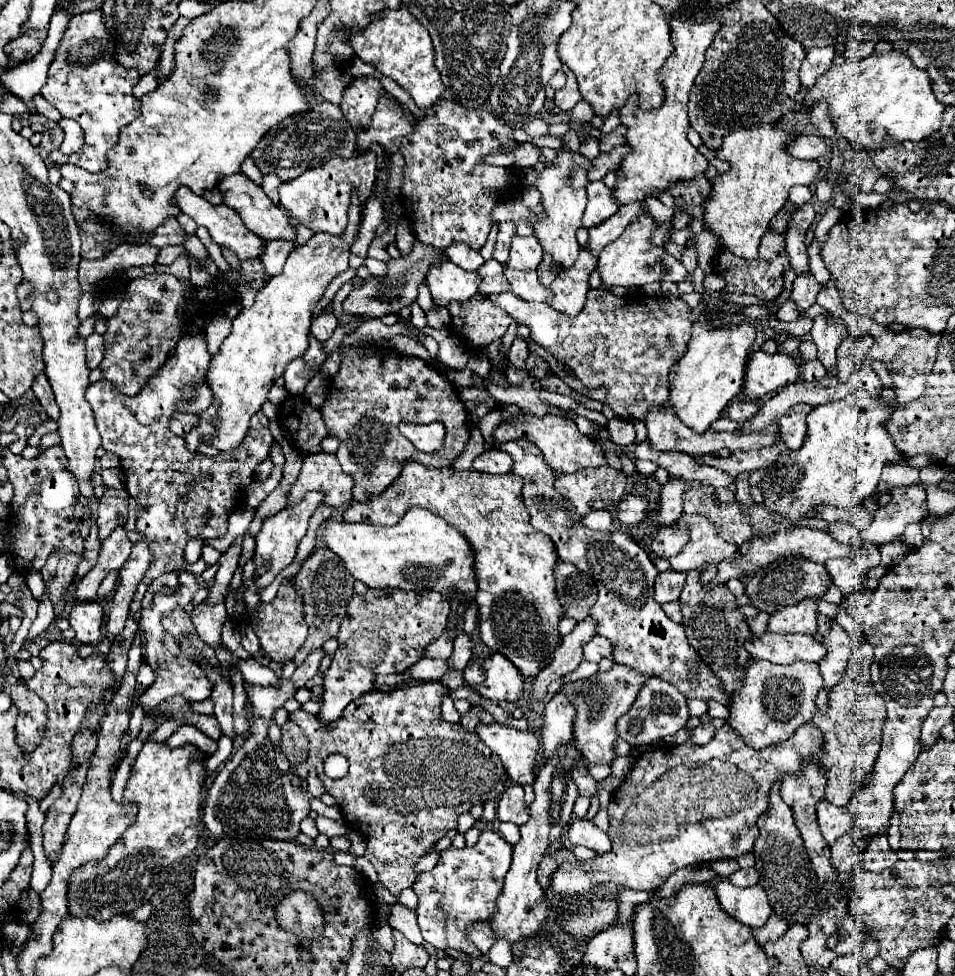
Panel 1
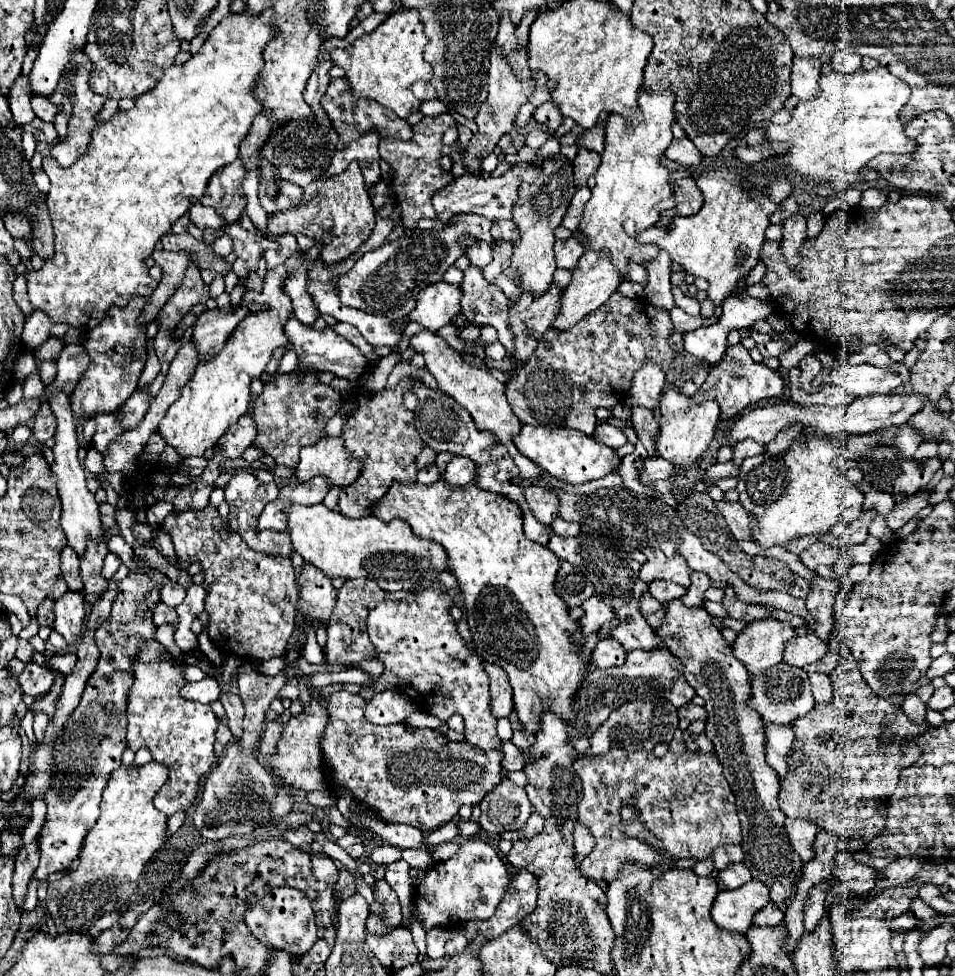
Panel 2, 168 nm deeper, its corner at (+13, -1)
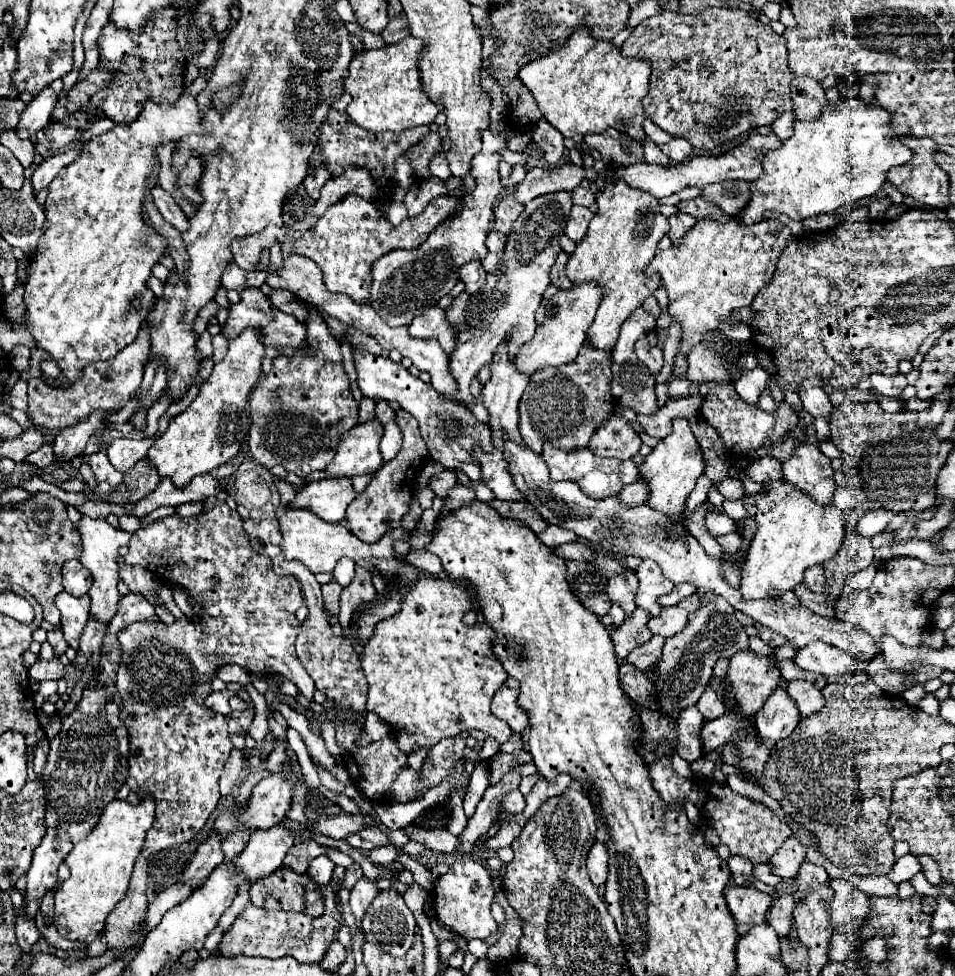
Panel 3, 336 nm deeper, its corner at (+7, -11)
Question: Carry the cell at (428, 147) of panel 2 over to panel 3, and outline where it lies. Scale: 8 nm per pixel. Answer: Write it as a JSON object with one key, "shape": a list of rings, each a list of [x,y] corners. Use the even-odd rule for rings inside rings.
{"shape":[[[435,131],[427,133],[413,149],[407,151],[411,167],[413,167],[413,171],[415,171],[415,175],[419,179],[431,179],[433,177],[431,171],[429,171],[429,163],[441,151],[443,151],[443,147],[441,147],[441,135],[435,133]]]}

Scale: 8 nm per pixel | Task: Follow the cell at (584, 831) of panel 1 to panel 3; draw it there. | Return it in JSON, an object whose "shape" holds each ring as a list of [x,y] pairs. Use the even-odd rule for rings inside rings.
{"shape":[[[593,843],[587,855],[587,871],[593,885],[603,885],[607,879],[607,849],[603,843]]]}

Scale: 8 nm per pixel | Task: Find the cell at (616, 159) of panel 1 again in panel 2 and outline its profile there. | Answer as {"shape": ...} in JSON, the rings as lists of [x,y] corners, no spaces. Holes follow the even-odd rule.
{"shape":[[[579,147],[577,157],[573,159],[573,173],[575,173],[575,185],[585,187],[589,175],[593,175],[599,167],[599,155],[593,151],[587,151]]]}

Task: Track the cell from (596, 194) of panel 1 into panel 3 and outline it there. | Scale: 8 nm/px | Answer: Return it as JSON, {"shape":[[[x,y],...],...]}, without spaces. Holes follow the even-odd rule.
{"shape":[[[573,207],[569,223],[567,223],[567,229],[565,229],[565,235],[571,241],[579,243],[581,237],[585,235],[585,231],[587,231],[587,225],[589,225],[591,219],[593,219],[593,211],[591,209],[587,209],[587,207]]]}

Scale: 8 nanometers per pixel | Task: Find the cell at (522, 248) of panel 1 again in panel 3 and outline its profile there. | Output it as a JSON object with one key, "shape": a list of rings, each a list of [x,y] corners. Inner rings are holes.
{"shape":[[[513,187],[507,191],[505,197],[499,199],[497,207],[495,207],[495,219],[493,219],[493,229],[499,231],[499,233],[505,233],[509,235],[511,233],[511,227],[515,223],[515,219],[519,217],[519,213],[523,211],[525,207],[519,205],[513,197]]]}

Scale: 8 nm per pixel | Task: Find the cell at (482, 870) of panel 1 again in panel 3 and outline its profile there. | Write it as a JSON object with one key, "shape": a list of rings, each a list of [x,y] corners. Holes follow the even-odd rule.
{"shape":[[[459,855],[451,865],[451,869],[437,879],[431,893],[433,893],[431,901],[435,907],[435,917],[447,929],[463,935],[465,939],[473,939],[473,937],[487,939],[497,931],[497,923],[491,915],[491,903],[495,897],[493,877],[483,863],[471,859],[469,855]]]}

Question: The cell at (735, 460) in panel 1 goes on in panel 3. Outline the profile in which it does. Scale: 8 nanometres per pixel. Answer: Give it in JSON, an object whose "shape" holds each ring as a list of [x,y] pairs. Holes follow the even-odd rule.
{"shape":[[[641,477],[639,481],[625,485],[619,493],[619,499],[629,507],[629,505],[641,505],[645,503],[645,497],[649,495],[649,483]]]}

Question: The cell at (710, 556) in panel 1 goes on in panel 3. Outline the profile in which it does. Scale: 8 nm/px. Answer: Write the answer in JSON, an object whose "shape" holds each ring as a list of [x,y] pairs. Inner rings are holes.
{"shape":[[[645,559],[639,565],[637,579],[639,579],[639,589],[637,589],[637,599],[635,599],[637,607],[645,609],[649,615],[655,617],[659,613],[657,597],[671,593],[675,585],[663,575],[661,567],[651,559]]]}

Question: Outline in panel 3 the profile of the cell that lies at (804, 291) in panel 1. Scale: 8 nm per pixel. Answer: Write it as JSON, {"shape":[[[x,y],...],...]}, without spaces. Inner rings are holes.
{"shape":[[[845,97],[835,103],[827,101],[821,117],[807,123],[795,121],[793,135],[789,139],[783,139],[781,147],[765,153],[763,157],[765,173],[751,183],[753,195],[739,221],[745,225],[757,223],[764,219],[763,213],[767,210],[785,213],[793,221],[803,221],[807,217],[815,217],[821,213],[833,213],[839,207],[855,203],[863,197],[877,195],[877,191],[881,189],[881,181],[885,181],[887,169],[895,165],[905,165],[913,157],[913,151],[909,147],[903,147],[899,137],[889,137],[891,121],[893,115],[883,105],[879,105],[875,99],[867,103],[859,97]]]}

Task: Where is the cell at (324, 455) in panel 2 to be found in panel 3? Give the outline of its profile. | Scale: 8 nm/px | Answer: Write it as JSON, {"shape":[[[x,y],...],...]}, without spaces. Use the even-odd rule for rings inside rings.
{"shape":[[[367,421],[355,425],[353,433],[345,433],[337,445],[337,455],[331,465],[325,469],[329,477],[355,477],[355,475],[373,475],[381,465],[379,441],[383,435],[383,425]]]}

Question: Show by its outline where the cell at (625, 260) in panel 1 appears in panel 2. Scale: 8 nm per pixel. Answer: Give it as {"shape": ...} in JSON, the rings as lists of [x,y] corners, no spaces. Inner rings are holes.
{"shape":[[[585,251],[579,259],[579,265],[573,269],[571,283],[561,293],[559,309],[555,313],[555,319],[551,321],[551,327],[557,331],[569,331],[577,321],[581,321],[585,315],[589,315],[601,303],[605,303],[607,297],[611,297],[611,293],[617,291],[619,283],[619,273],[615,271],[615,267],[611,267],[607,255],[599,255],[597,251]]]}

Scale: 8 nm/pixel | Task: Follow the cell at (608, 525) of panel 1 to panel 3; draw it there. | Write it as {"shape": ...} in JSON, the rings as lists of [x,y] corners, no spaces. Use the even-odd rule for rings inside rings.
{"shape":[[[549,525],[547,527],[547,531],[545,533],[539,533],[537,535],[545,545],[549,545],[549,547],[559,547],[559,545],[563,545],[563,543],[573,543],[573,541],[577,541],[577,535],[573,533],[573,531],[569,531],[569,529],[563,529],[563,527],[557,527],[557,525]]]}

